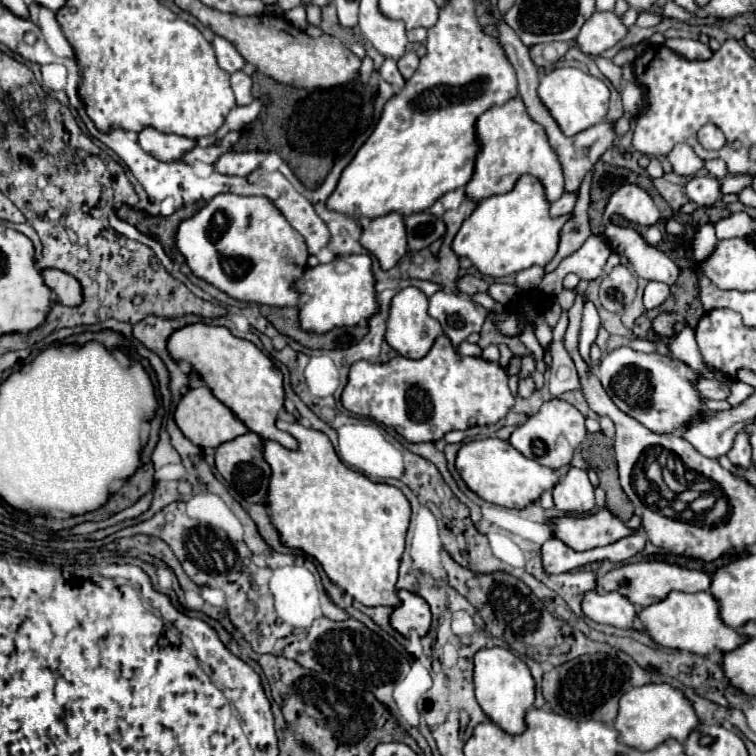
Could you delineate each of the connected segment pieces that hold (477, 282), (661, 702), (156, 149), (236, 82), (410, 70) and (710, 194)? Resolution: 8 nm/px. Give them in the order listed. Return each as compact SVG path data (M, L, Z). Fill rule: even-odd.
M465 275L459 279L457 283L459 291L463 291L465 295L475 295L475 293L487 293L489 291L489 283L485 279L473 277L473 275Z
M649 683L643 687L633 687L631 691L623 693L619 701L619 715L615 721L615 729L619 731L619 741L639 751L651 751L667 739L685 743L695 725L697 725L697 715L691 703L683 697L679 689L673 689L665 683L661 685Z
M147 127L139 133L139 145L161 161L177 161L183 157L185 151L195 147L195 141L181 135L169 137L165 133L159 133L157 129Z
M237 71L231 75L231 87L237 99L237 105L251 105L253 95L251 95L251 77L245 75L243 71Z
M407 51L407 53L397 61L397 67L399 67L399 71L401 71L401 75L403 75L405 79L409 79L409 77L415 73L417 65L419 65L419 57L417 57L415 51Z
M693 177L683 187L683 191L699 207L703 207L703 205L715 205L719 201L719 197L721 197L721 193L719 193L719 181L715 177Z

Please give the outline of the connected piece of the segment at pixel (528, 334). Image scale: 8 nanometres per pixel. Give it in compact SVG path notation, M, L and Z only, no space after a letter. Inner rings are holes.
M521 325L522 332L519 336L519 339L523 342L523 344L527 347L527 349L531 349L533 351L533 355L537 357L535 361L537 361L537 369L539 371L545 371L545 363L543 363L543 349L541 349L541 345L539 345L539 342L533 332L533 329L530 326Z

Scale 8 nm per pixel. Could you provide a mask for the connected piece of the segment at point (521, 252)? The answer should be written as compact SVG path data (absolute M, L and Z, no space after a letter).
M523 175L511 193L487 197L475 207L457 231L451 249L459 257L467 257L483 275L491 277L519 273L531 265L545 267L557 251L559 231L567 219L569 217L551 219L541 183L533 175Z

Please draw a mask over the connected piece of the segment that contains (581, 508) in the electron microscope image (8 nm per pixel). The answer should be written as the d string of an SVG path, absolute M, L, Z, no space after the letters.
M571 467L567 475L561 477L559 483L553 487L553 501L555 507L563 513L591 511L595 507L595 497L587 473L583 469Z

